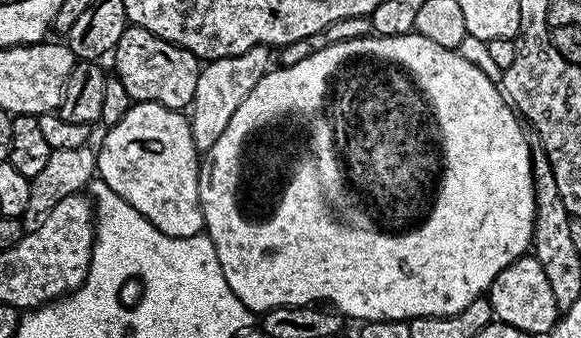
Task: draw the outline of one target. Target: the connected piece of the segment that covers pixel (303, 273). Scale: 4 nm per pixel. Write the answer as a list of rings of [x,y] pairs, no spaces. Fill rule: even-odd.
[[[413,32],[397,34],[396,36],[374,34],[369,38],[344,40],[340,44],[332,44],[328,48],[320,48],[320,52],[312,52],[312,56],[300,60],[300,64],[292,64],[291,66],[279,65],[277,68],[271,68],[260,80],[260,84],[256,84],[256,88],[252,88],[252,92],[248,92],[248,96],[244,96],[244,104],[240,104],[240,108],[236,108],[232,120],[228,120],[228,128],[224,128],[224,132],[220,132],[220,140],[216,140],[216,144],[212,144],[212,148],[201,155],[198,168],[198,199],[202,205],[204,233],[206,237],[212,240],[212,244],[216,248],[216,256],[220,260],[220,268],[224,268],[224,280],[228,280],[228,288],[232,288],[232,292],[236,292],[238,299],[251,312],[275,310],[281,306],[329,304],[347,319],[358,318],[357,320],[362,322],[371,322],[372,320],[400,320],[405,322],[420,316],[440,316],[443,318],[468,308],[474,300],[483,297],[489,291],[490,286],[493,285],[496,278],[506,268],[511,266],[517,258],[523,257],[531,249],[534,241],[534,212],[536,207],[534,205],[532,142],[530,146],[529,140],[526,139],[527,131],[524,129],[524,126],[524,131],[522,131],[521,125],[523,126],[523,123],[520,121],[519,115],[504,97],[503,91],[476,64],[462,58],[458,50],[445,50],[440,44],[432,44],[432,40],[428,40],[428,36],[420,36]],[[356,53],[361,53],[364,58],[373,60],[375,63],[389,64],[398,67],[399,70],[405,70],[410,75],[411,80],[414,81],[415,86],[422,91],[422,97],[426,99],[433,117],[434,114],[438,117],[438,130],[442,133],[442,142],[440,138],[440,158],[444,165],[440,170],[440,181],[436,186],[436,197],[425,222],[422,223],[422,234],[412,232],[412,236],[408,240],[403,240],[393,236],[378,237],[377,234],[370,234],[356,228],[342,229],[342,226],[337,225],[336,221],[332,220],[332,216],[328,215],[323,207],[323,194],[319,193],[318,182],[314,181],[314,174],[310,167],[303,169],[301,173],[298,173],[297,177],[294,177],[294,183],[290,185],[289,194],[286,194],[286,202],[282,202],[282,210],[278,210],[278,218],[274,218],[274,222],[270,222],[270,226],[246,226],[246,222],[239,220],[238,213],[234,211],[234,201],[230,195],[230,173],[226,170],[226,162],[238,162],[238,146],[242,147],[249,140],[251,134],[269,127],[275,120],[286,119],[286,110],[313,110],[315,106],[318,106],[318,102],[322,99],[322,90],[325,89],[325,77],[330,75],[330,70],[334,70],[334,66],[341,62],[342,58],[350,57],[350,54]]]

